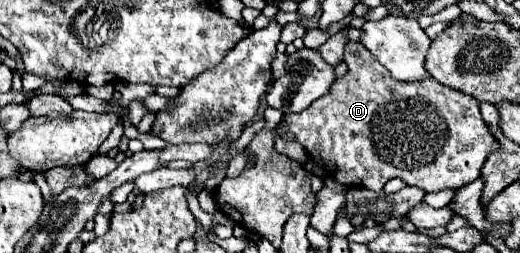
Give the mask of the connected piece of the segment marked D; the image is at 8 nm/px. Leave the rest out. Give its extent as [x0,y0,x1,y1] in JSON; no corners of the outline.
[278,41,498,191]

